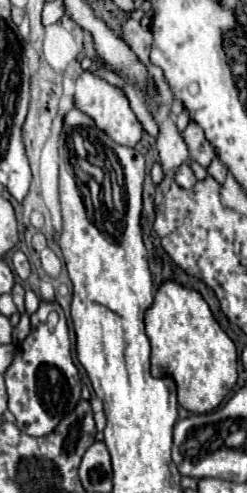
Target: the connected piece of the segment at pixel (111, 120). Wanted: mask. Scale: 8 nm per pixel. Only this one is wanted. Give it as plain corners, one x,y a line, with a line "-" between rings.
84,71
78,81
76,81
76,105
78,109
82,109
86,115
90,115
94,119
94,123
106,131
118,145
126,145
126,147
134,147
142,135
144,135
144,127
142,123
138,121
138,117
134,115
130,103
128,103
128,97
126,93
116,87
116,85
110,85
108,81
104,81
102,77
90,73
90,71

